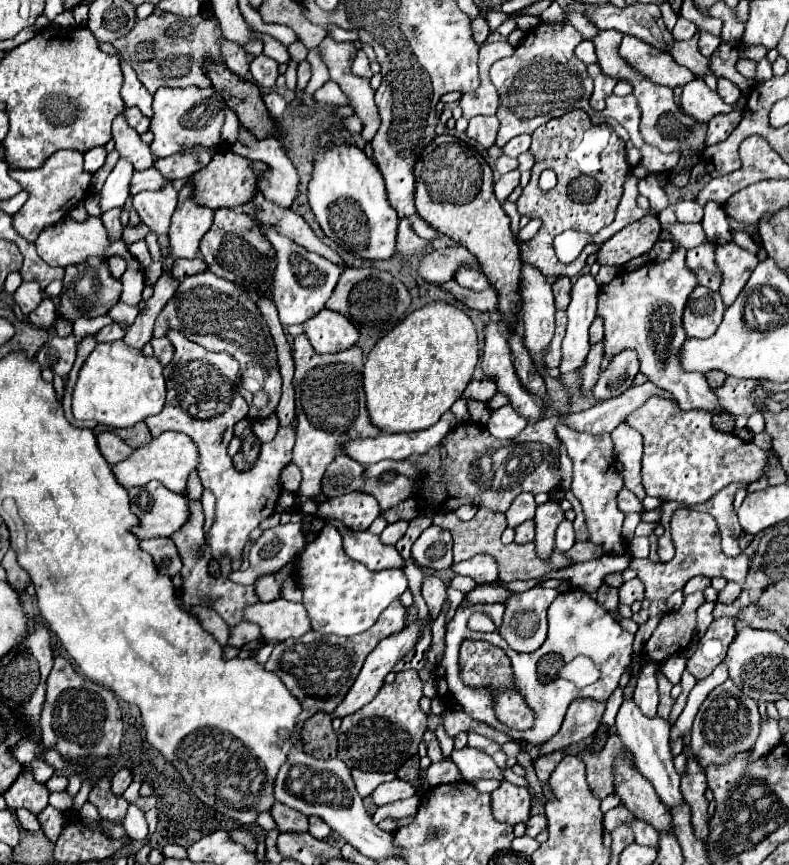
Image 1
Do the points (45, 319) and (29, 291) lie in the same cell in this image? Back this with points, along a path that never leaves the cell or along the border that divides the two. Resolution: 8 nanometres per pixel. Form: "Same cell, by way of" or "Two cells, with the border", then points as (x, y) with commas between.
Two cells, with the border (27, 317), (34, 310), (36, 310), (36, 308), (38, 308), (38, 304), (40, 304), (40, 302), (45, 297)

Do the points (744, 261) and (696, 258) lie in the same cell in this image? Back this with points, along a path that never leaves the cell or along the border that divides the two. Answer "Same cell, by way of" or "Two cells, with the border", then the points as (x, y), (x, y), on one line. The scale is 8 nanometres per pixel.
Two cells, with the border (715, 245), (715, 263), (722, 275), (722, 283), (718, 291)

